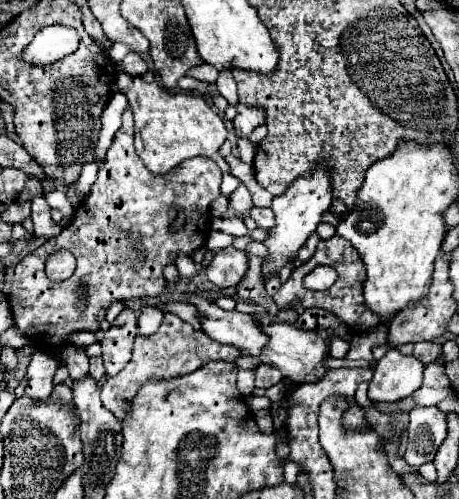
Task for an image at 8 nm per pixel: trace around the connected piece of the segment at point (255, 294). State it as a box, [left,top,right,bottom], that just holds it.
[237,256,277,314]

